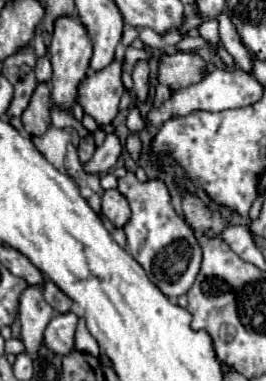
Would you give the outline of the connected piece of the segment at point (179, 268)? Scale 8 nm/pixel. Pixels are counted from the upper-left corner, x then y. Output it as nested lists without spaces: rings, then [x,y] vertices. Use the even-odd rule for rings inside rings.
[[[127,171],[127,175],[117,183],[117,191],[129,201],[133,211],[131,221],[125,225],[127,251],[169,299],[177,299],[179,295],[187,293],[199,273],[201,247],[195,239],[195,233],[175,213],[165,183],[161,179],[149,179],[141,183],[135,173]]]

